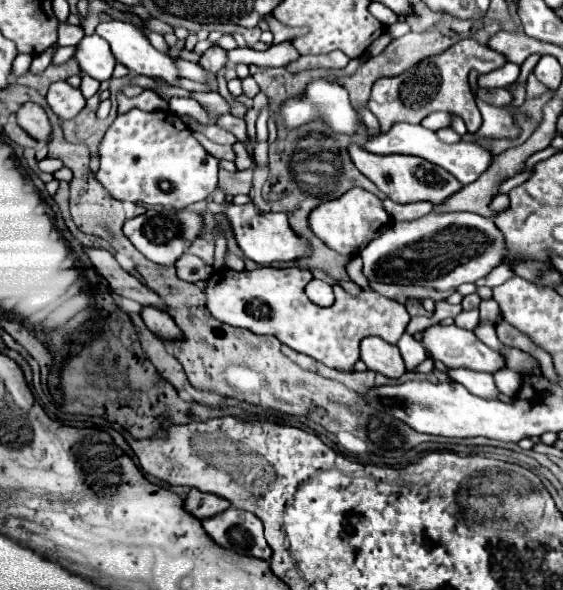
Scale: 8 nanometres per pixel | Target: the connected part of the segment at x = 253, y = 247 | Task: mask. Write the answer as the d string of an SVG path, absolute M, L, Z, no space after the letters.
M221 194L213 196L213 200L225 208L223 214L231 224L237 246L241 248L241 252L249 260L267 266L267 264L273 264L273 262L285 262L285 260L297 260L297 258L309 256L307 242L303 238L295 236L295 232L291 230L291 226L287 222L285 212L263 212L253 202L249 202L245 206L237 206L233 202L227 202Z

